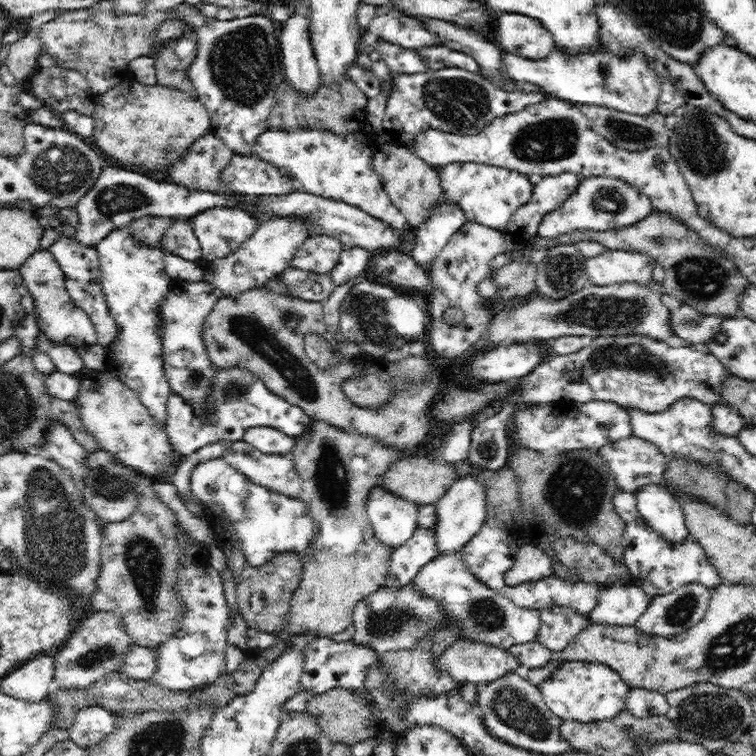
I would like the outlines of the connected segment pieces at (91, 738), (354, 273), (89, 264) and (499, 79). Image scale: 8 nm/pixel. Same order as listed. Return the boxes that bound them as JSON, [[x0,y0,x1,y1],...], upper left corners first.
[[68,706,118,749],[329,247,373,288],[48,238,117,348],[413,17,521,92]]

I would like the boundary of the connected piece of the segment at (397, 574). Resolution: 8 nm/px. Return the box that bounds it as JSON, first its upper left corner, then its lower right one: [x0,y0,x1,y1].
[384,527,436,589]

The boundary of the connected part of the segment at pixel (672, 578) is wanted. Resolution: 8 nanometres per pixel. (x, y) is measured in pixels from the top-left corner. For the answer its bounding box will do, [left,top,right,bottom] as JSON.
[613,490,721,597]

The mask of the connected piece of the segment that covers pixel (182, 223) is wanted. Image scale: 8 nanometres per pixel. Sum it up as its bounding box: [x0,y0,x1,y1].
[160,220,202,261]

